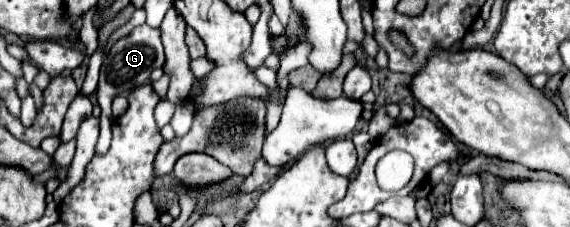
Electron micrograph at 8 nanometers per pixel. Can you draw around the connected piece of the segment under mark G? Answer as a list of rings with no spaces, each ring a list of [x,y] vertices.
[[[147,24],[137,26],[131,30],[129,36],[117,40],[109,52],[109,56],[105,56],[103,66],[101,66],[101,76],[99,76],[99,88],[97,88],[97,102],[101,106],[101,136],[99,142],[95,146],[95,154],[105,154],[109,150],[109,140],[111,140],[111,124],[113,124],[113,114],[111,114],[111,102],[115,96],[131,92],[133,88],[149,82],[149,76],[155,68],[161,68],[165,62],[165,54],[163,54],[163,44],[161,44],[161,32],[157,28],[151,28]]]

